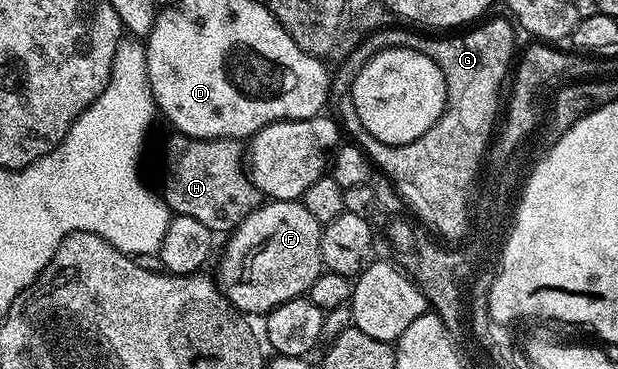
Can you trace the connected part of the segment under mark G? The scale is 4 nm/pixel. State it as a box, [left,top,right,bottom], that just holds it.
[337,19,517,197]

